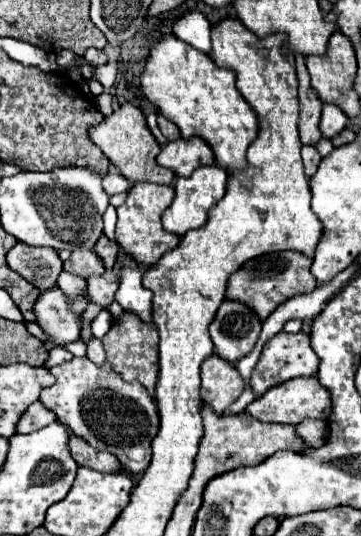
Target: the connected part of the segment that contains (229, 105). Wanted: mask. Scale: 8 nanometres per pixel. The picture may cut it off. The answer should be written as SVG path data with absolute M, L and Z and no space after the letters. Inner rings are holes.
M173 35L163 37L151 47L149 59L141 73L145 97L173 121L183 137L201 137L215 153L215 163L227 173L247 167L247 147L257 137L257 115L235 87L235 73L221 69L213 59Z

